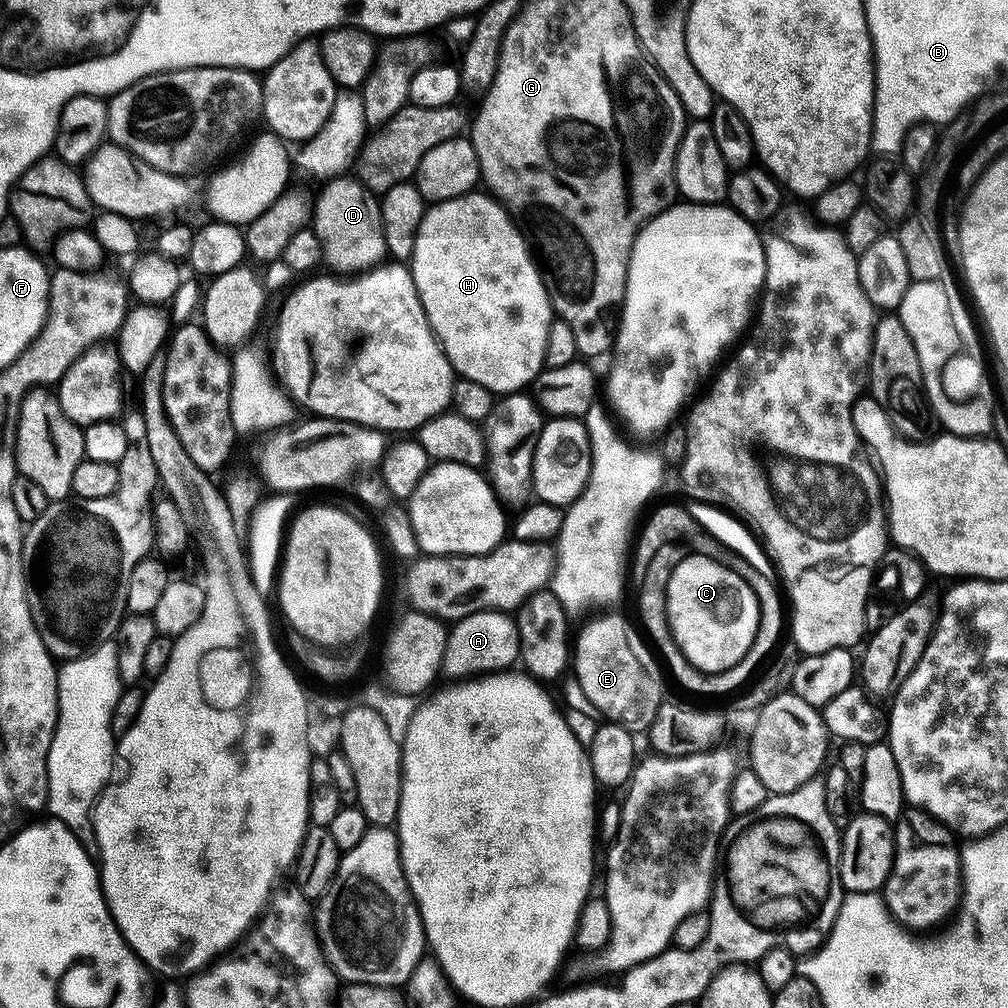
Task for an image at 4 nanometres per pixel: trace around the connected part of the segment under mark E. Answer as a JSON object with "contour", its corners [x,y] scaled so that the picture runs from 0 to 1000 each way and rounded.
{"contour":[[[595,611],[592,615],[587,615],[583,620],[580,621],[579,624],[575,627],[575,632],[570,632],[569,635],[569,663],[571,659],[571,675],[575,678],[575,687],[580,690],[581,693],[584,694],[585,697],[588,698],[589,701],[592,702],[593,705],[599,709],[598,713],[600,715],[615,718],[622,726],[628,728],[639,728],[642,727],[643,723],[646,722],[647,717],[649,716],[649,708],[653,708],[653,700],[655,698],[660,697],[661,690],[659,690],[659,687],[655,684],[655,679],[650,675],[649,672],[643,668],[643,663],[641,660],[635,656],[635,651],[631,648],[631,643],[627,640],[627,631],[623,628],[623,619],[618,615],[615,611]]]}

